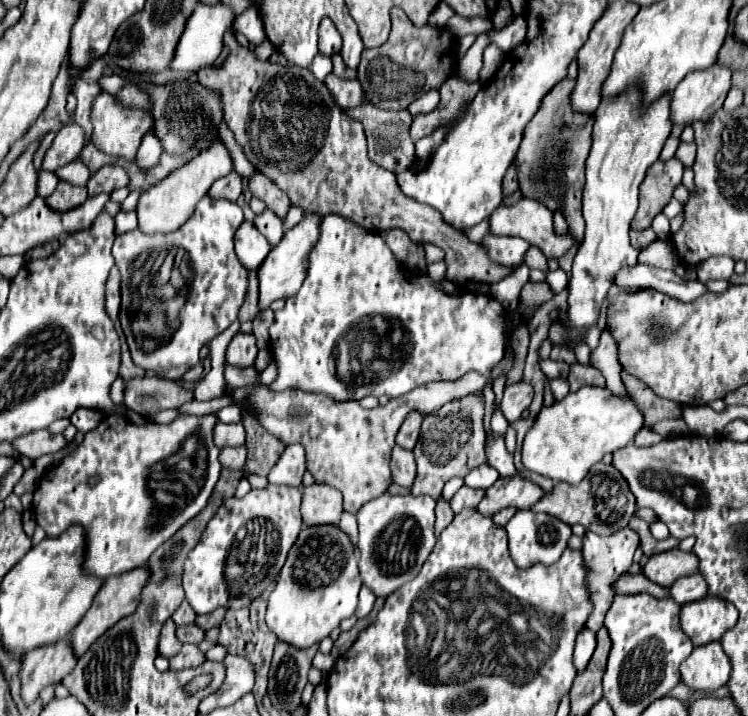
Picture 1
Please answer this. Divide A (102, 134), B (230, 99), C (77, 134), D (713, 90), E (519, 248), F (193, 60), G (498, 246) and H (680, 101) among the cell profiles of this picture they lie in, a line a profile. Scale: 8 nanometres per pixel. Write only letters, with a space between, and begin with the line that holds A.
A
B
C
D H
E G
F

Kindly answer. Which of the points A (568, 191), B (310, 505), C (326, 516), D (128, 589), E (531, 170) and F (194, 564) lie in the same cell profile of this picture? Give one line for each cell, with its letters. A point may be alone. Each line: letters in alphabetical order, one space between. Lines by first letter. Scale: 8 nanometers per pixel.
A E
B C
D
F

